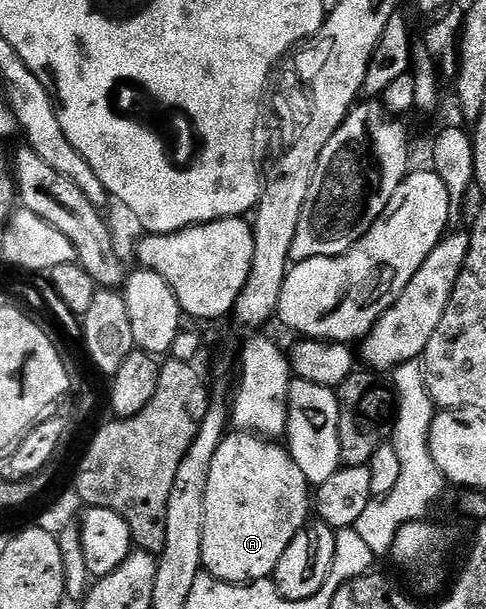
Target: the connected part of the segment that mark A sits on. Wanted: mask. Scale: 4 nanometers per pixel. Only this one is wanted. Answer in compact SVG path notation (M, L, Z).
M229 433L219 445L215 461L211 461L211 473L207 477L207 517L203 521L201 565L217 579L228 583L254 583L257 579L270 578L287 545L291 545L291 541L295 541L297 534L310 522L311 485L288 450L273 443L276 442L256 433Z

